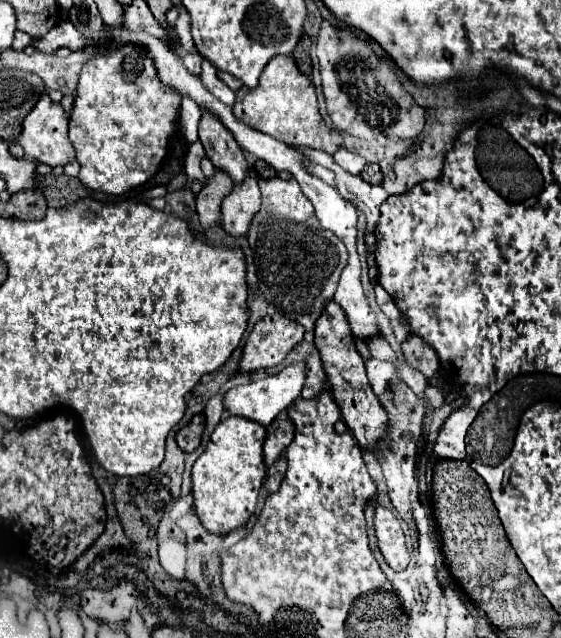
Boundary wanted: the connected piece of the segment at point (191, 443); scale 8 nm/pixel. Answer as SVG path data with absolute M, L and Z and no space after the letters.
M195 415L189 421L189 425L185 425L183 429L179 429L177 435L175 435L175 443L179 445L179 449L185 451L185 453L195 451L199 447L199 443L201 443L203 427L205 427L205 417L203 415Z

